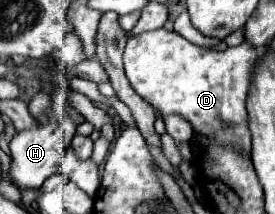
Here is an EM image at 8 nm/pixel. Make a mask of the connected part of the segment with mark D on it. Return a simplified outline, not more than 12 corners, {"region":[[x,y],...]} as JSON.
{"region":[[176,31],[132,35],[136,93],[196,133],[250,153],[258,51],[212,51]]}

